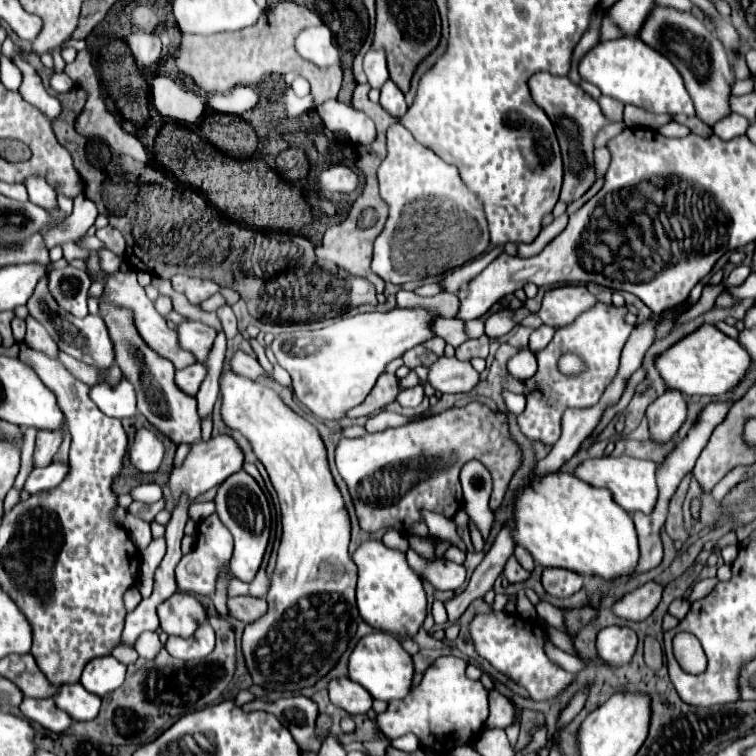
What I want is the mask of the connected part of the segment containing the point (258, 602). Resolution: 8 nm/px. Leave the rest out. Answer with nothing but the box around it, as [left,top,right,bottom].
[227,597,267,623]

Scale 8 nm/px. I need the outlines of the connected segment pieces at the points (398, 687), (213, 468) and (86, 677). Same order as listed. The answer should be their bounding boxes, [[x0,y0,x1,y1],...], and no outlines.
[[347,631,413,701],[169,435,243,501],[81,655,127,697]]

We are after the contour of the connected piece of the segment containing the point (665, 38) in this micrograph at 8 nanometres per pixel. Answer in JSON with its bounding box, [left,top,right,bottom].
[637,5,735,125]

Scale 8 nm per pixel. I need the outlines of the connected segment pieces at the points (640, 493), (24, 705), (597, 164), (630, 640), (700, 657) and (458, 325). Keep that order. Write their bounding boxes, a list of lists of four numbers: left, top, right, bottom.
[[575,457,657,513],[19,697,71,733],[593,147,611,180],[597,627,637,665],[673,632,707,673],[433,317,469,347]]

